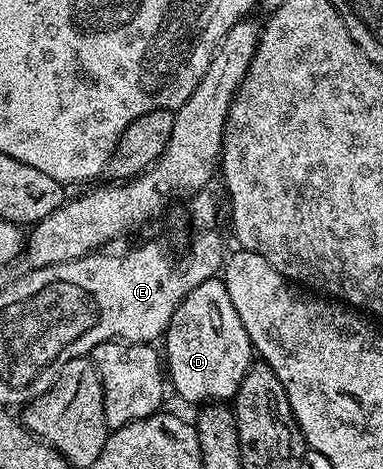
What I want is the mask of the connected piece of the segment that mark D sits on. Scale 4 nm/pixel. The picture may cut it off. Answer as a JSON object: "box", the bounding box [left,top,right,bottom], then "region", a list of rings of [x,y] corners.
{"box":[163,278,255,406],"region":[[[221,278],[199,282],[195,290],[185,295],[183,302],[179,302],[171,322],[165,328],[164,344],[163,364],[167,369],[167,380],[172,391],[174,388],[187,403],[197,404],[196,406],[204,406],[210,402],[232,401],[250,364],[255,360],[251,338],[247,330],[243,330],[243,322],[239,322],[239,314],[231,302],[231,294],[227,294],[227,286]]]}

